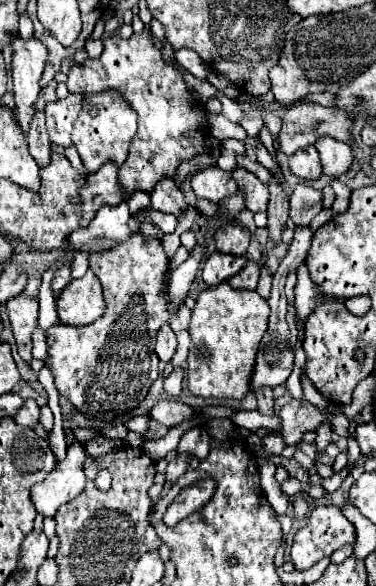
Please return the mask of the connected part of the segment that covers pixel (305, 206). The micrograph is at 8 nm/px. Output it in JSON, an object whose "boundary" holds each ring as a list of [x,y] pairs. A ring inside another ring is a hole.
{"boundary":[[[297,183],[291,195],[291,219],[295,225],[309,225],[323,209],[323,195],[307,183]]]}

